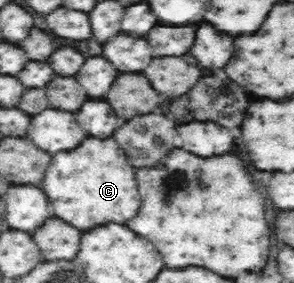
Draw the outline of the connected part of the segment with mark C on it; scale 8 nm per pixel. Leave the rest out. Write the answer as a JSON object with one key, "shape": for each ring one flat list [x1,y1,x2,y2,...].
{"shape":[[85,138,75,150,55,154,45,172,41,188,47,194,55,216,77,230,91,230,109,222,125,224,139,210,135,170,129,166,125,152,121,152,113,138]]}

